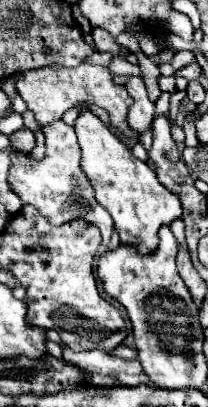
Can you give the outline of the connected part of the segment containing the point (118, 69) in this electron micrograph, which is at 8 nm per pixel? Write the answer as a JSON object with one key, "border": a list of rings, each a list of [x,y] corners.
{"border":[[[115,57],[109,66],[109,70],[113,75],[134,75],[142,77],[142,73],[138,65],[129,63],[122,57]]]}

